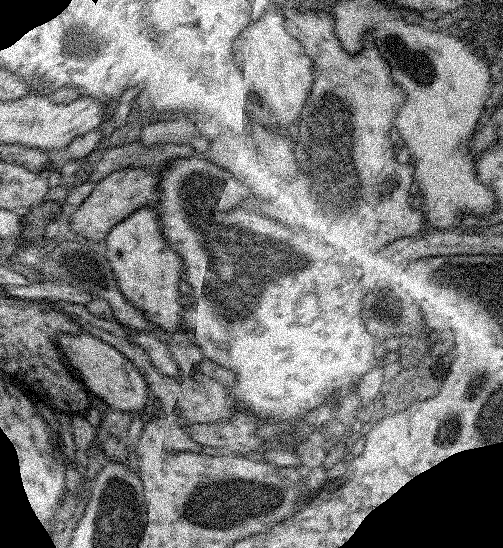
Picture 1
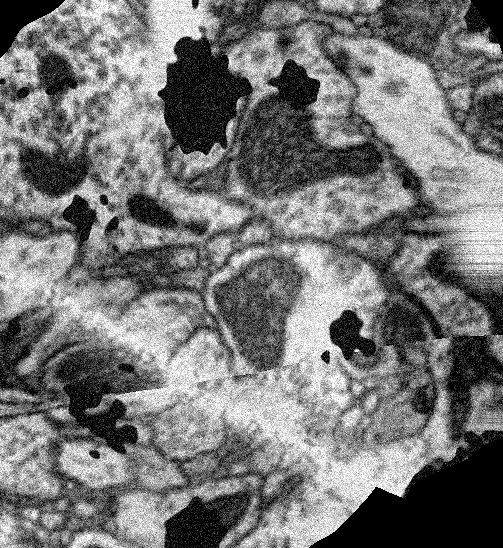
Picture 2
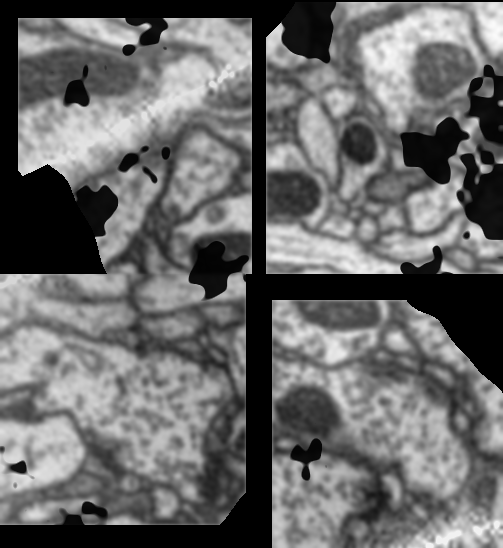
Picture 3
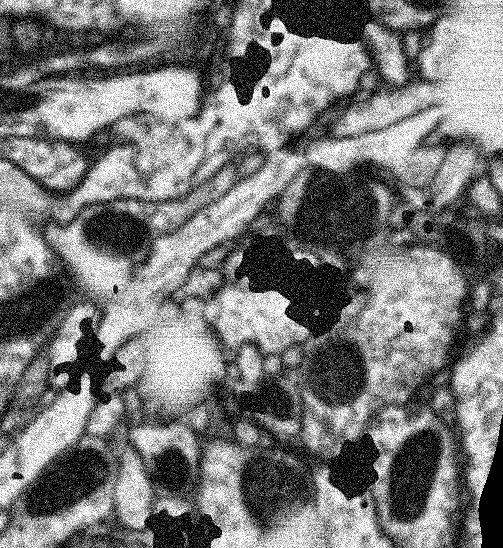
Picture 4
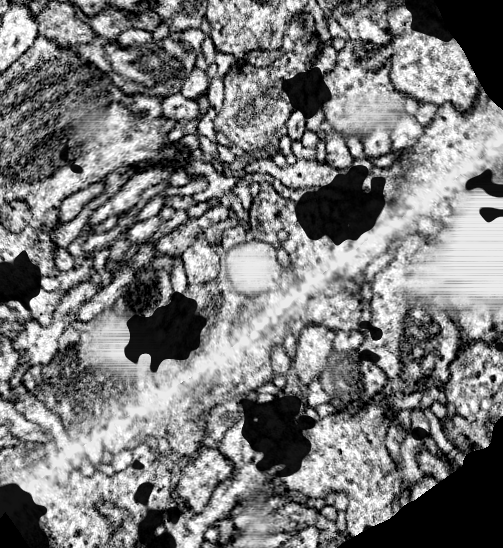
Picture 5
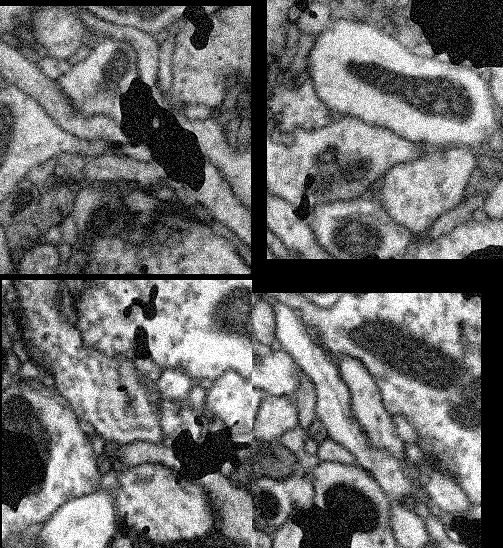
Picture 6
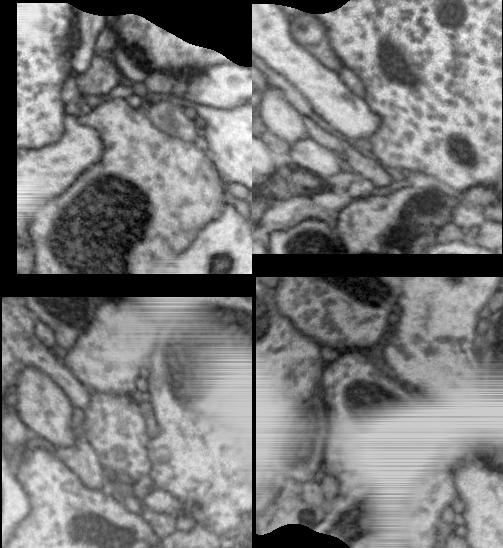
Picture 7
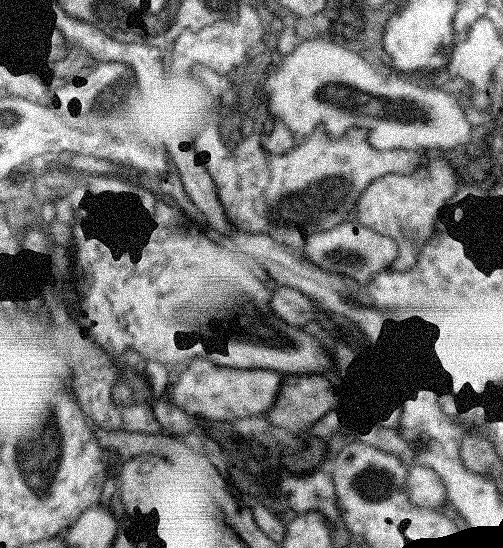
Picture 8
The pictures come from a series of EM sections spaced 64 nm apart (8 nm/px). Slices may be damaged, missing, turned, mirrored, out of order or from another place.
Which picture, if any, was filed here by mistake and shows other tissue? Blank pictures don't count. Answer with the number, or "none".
5

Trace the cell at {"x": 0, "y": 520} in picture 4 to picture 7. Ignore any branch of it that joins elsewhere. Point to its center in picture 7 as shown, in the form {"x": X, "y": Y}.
{"x": 280, "y": 117}

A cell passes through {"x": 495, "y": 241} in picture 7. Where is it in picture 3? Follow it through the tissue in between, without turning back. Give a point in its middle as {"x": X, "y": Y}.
{"x": 464, "y": 260}

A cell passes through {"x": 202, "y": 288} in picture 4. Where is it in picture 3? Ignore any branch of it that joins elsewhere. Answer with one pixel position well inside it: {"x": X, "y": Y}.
{"x": 502, "y": 268}

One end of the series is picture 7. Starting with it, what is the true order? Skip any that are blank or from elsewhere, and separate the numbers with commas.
7, 2, 1, 8, 6, 3, 4

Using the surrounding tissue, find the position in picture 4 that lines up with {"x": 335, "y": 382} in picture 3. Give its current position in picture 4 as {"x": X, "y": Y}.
{"x": 374, "y": 391}

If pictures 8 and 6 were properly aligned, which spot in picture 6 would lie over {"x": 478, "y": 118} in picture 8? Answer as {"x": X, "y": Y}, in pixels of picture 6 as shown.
{"x": 501, "y": 108}

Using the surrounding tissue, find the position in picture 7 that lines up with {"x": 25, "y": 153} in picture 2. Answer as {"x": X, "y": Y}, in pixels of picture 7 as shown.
{"x": 386, "y": 33}

